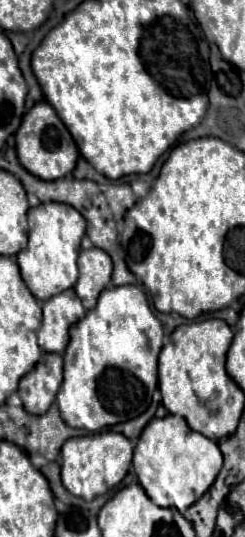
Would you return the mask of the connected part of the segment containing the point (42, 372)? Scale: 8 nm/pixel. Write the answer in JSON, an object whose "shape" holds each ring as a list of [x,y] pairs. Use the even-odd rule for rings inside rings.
{"shape":[[[45,353],[43,359],[29,371],[19,383],[19,397],[23,407],[31,415],[43,415],[55,401],[59,385],[63,381],[63,357],[57,353]]]}

